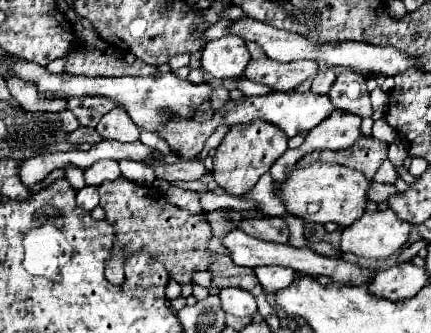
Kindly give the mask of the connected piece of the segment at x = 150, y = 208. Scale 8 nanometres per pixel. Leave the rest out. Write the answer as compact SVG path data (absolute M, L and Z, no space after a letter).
M117 178L103 182L99 188L101 208L107 214L107 222L113 224L117 232L113 258L107 262L105 276L111 284L123 284L123 260L129 252L147 250L167 268L167 272L179 284L191 284L193 272L209 270L213 254L209 250L209 240L213 238L211 226L205 214L191 214L179 206L167 202L165 194L153 190L151 186L137 186L127 178Z

